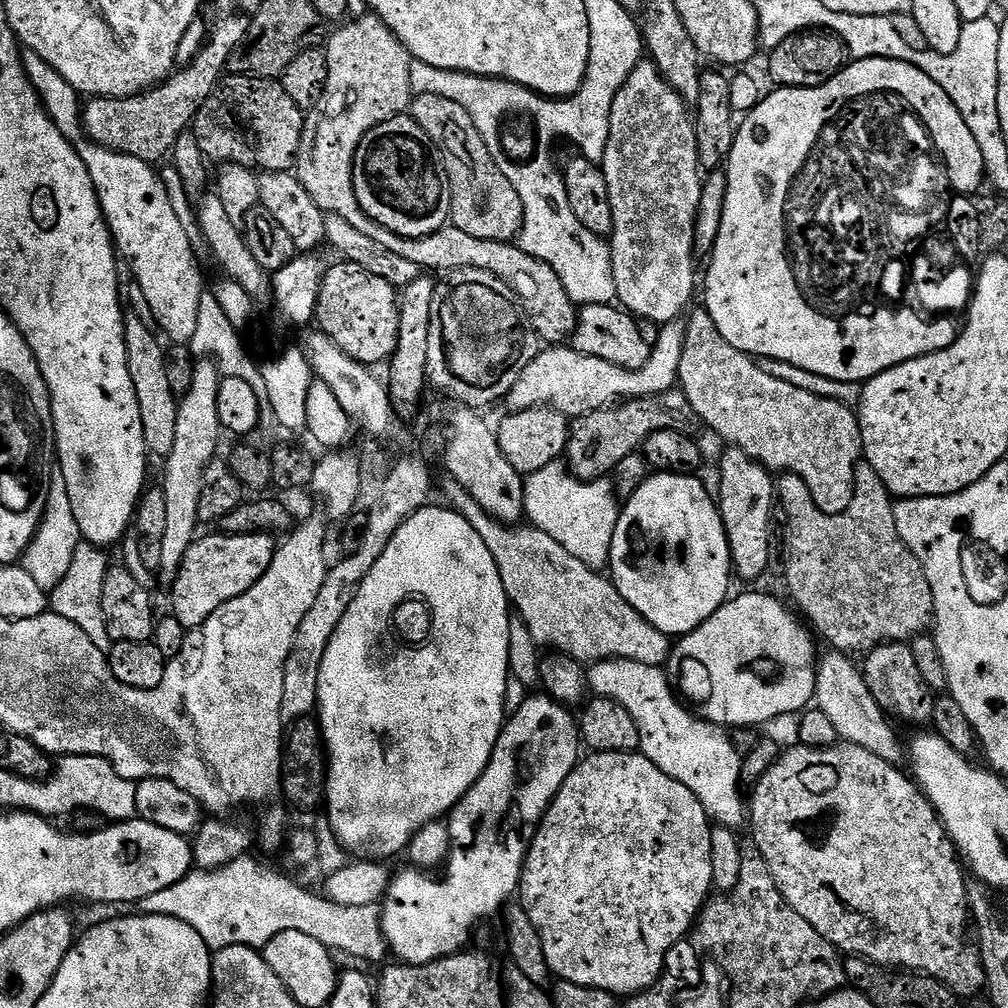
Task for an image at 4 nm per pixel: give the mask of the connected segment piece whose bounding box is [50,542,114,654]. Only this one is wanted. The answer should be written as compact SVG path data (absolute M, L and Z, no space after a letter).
M82 542L74 550L74 562L70 562L70 570L66 570L66 578L58 582L58 586L50 593L50 608L56 615L66 618L66 622L74 622L98 650L105 654L111 652L114 643L113 633L104 618L102 610L102 594L104 593L104 579L110 567L110 561L103 556L101 549L95 544Z

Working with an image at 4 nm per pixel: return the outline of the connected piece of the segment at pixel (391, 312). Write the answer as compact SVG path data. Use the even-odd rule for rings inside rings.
M351 262L327 269L316 307L315 323L350 358L359 364L382 365L392 359L398 346L401 293L391 279L373 276Z

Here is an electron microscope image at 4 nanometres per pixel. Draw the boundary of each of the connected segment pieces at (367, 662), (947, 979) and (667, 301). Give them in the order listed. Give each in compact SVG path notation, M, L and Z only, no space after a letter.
M425 506L418 509L396 531L394 538L390 542L390 546L386 546L382 558L378 558L376 565L370 570L370 574L360 583L360 588L350 602L350 606L346 610L346 614L334 634L334 638L330 640L330 646L326 648L326 658L323 659L322 670L318 676L318 698L316 699L318 705L318 723L320 725L320 732L324 736L324 747L328 758L328 791L326 793L328 824L332 827L332 832L336 835L337 842L346 851L353 852L356 855L353 857L363 858L365 861L390 861L391 856L396 856L399 852L401 855L407 849L408 844L412 841L412 837L416 835L418 830L422 830L426 825L447 817L452 809L456 807L460 799L474 786L474 782L478 782L478 778L486 770L486 766L494 754L494 746L498 742L500 731L504 729L506 723L504 703L506 702L506 686L510 679L508 663L510 662L510 622L512 621L513 613L510 611L506 590L502 586L502 574L498 574L498 566L494 562L494 554L490 554L490 550L486 550L486 542L482 542L482 538L478 538L478 530L474 530L474 526L470 526L470 522L466 522L466 518L462 518L459 512L448 506L443 506L444 508L432 507Z
M837 742L831 748L795 747L789 752L787 749L777 758L774 766L770 766L766 774L762 774L762 778L751 789L752 800L750 796L750 824L752 820L752 832L756 835L755 851L766 862L776 887L784 895L784 901L794 910L798 910L798 914L802 914L802 918L806 918L806 922L810 922L810 926L814 926L814 930L818 930L818 934L822 934L831 944L835 944L841 950L847 949L846 947L856 948L857 954L869 956L873 960L871 962L873 965L885 970L908 968L904 970L912 974L931 976L933 980L939 980L940 983L945 984L960 998L983 993L988 983L984 959L980 957L979 947L974 946L973 941L972 944L968 941L970 884L969 881L964 881L965 869L962 867L961 857L948 836L944 824L940 821L940 815L936 813L928 797L920 791L916 781L905 773L904 777L896 769L897 765L893 761L884 760L877 752L871 752L857 744Z
M641 62L612 99L609 141L602 151L602 157L614 214L610 247L616 300L640 320L649 320L661 326L670 324L681 319L684 311L689 311L688 303L692 295L698 292L694 226L698 204L702 202L704 180L693 113L685 100L664 81L664 75L656 69L655 64Z

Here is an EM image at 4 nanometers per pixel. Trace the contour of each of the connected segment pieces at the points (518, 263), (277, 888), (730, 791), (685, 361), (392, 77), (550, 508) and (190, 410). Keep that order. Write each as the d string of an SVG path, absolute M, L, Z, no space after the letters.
M445 226L439 228L433 236L424 237L422 247L424 247L425 266L433 268L436 272L452 272L451 274L456 274L465 268L477 268L483 272L494 274L499 280L506 282L506 286L510 286L510 290L514 290L514 294L520 299L520 304L524 308L524 314L528 317L528 322L533 333L537 337L541 336L545 340L543 342L545 345L560 346L575 337L578 323L578 305L576 301L572 300L566 290L566 286L562 284L562 278L558 278L558 274L554 274L552 267L538 258L526 254L520 249L519 243L507 240L474 238L462 230Z
M246 855L215 870L193 870L174 886L139 901L139 911L146 916L178 918L186 926L194 926L213 950L235 944L262 950L278 934L297 930L317 939L332 952L340 950L374 964L388 958L381 929L383 907L379 903L342 906L323 895L315 897L280 873L256 865L252 859Z
M615 659L611 661L599 661L588 671L589 689L601 699L617 700L629 714L640 731L639 751L643 752L654 766L658 766L670 778L682 782L696 795L698 802L708 812L709 817L717 825L739 829L739 824L746 820L746 800L740 797L740 784L742 785L742 757L735 752L734 746L729 740L729 733L723 727L711 724L708 719L691 716L685 705L678 699L670 677L663 667L651 664L639 664L633 660Z
M706 310L693 311L692 318L687 319L686 342L682 346L682 362L680 363L680 379L678 381L679 391L684 393L685 398L690 402L690 406L696 412L696 419L701 425L704 424L708 428L713 428L722 439L725 445L741 448L750 458L754 458L758 463L764 465L765 468L776 474L791 474L802 478L802 482L806 482L806 486L810 490L810 494L814 498L814 502L826 514L837 516L847 510L852 505L852 499L856 493L856 467L862 463L864 454L864 443L862 442L862 434L860 433L860 417L849 405L838 402L834 398L826 398L818 394L810 394L810 390L798 390L798 386L790 386L790 382L782 382L780 378L774 378L770 374L766 374L766 370L760 368L759 363L748 353L738 350L734 346L730 346L730 342L726 342L726 338L722 338L722 334L718 334L718 326L714 326L714 318L710 318L710 314Z
M367 14L361 20L356 20L353 24L345 23L343 26L345 28L340 28L332 37L328 40L328 45L326 45L326 51L328 53L328 77L326 78L326 86L324 87L324 98L322 103L319 105L318 113L320 112L320 121L316 124L316 137L312 140L312 153L309 154L308 160L307 156L301 159L298 164L298 175L302 186L310 194L310 198L314 198L314 202L320 207L320 209L330 216L341 216L346 222L350 222L350 226L354 226L354 230L360 230L362 234L369 235L370 238L377 241L377 243L383 247L385 250L391 250L396 254L404 254L410 248L409 241L395 236L394 233L388 232L385 228L381 228L379 224L376 224L371 220L371 218L364 213L362 206L358 202L358 194L354 190L354 170L356 169L356 151L360 149L360 143L363 142L364 137L368 133L374 131L378 125L385 124L386 121L394 119L395 116L407 113L409 111L410 105L414 99L414 93L412 91L412 66L413 59L412 55L408 53L408 47L404 45L403 42L399 40L389 29L382 23L378 17L374 14Z
M553 466L531 473L524 482L524 515L527 523L550 534L558 546L565 548L588 568L608 568L610 546L621 511L613 481L608 478L577 480L567 467Z
M200 362L194 370L194 382L185 396L179 397L178 403L178 431L174 434L174 450L166 458L168 464L164 468L164 497L166 498L166 534L162 537L162 558L158 565L160 580L165 586L171 586L176 581L182 562L190 550L190 546L197 539L196 527L200 524L200 499L204 496L204 475L208 472L208 463L216 456L216 447L220 444L222 429L218 418L218 390L222 379L221 372L215 363Z

